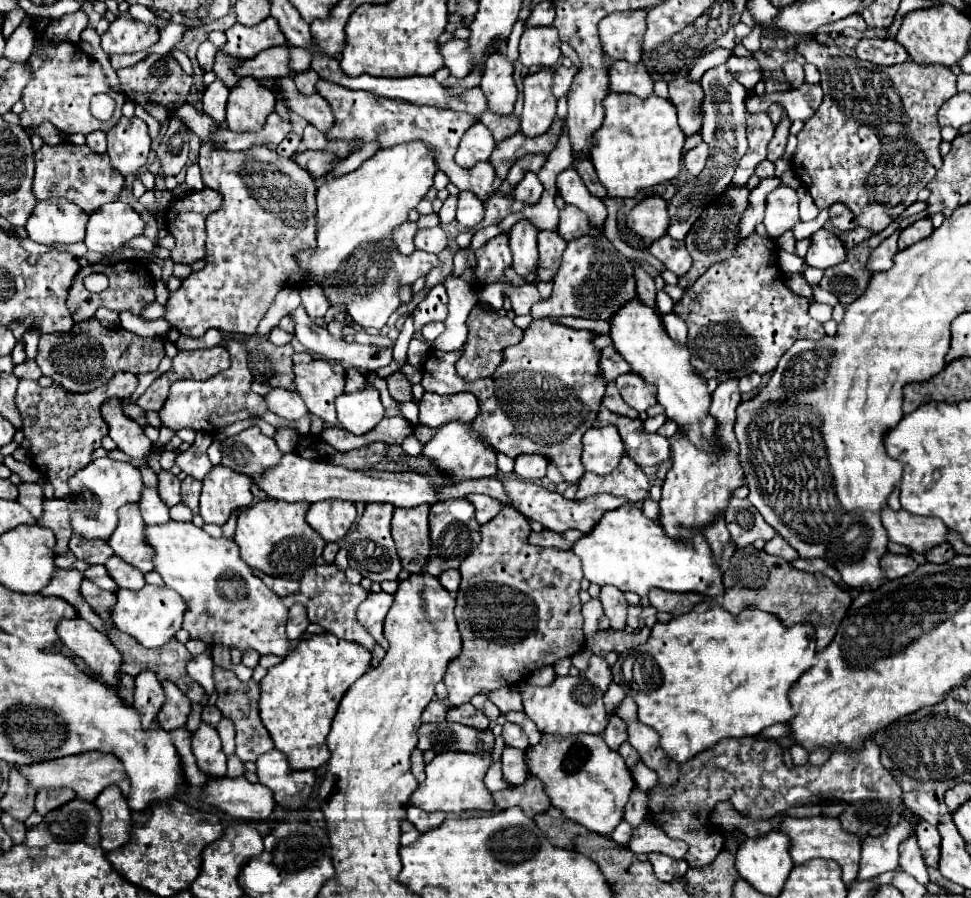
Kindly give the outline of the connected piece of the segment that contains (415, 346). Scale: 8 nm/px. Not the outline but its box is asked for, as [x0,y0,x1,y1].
[407,336,430,367]

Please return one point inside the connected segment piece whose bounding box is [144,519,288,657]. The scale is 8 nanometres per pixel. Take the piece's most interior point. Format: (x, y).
(241, 612)

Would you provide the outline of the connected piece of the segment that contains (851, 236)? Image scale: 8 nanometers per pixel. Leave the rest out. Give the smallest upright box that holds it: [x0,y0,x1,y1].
[823,221,872,250]

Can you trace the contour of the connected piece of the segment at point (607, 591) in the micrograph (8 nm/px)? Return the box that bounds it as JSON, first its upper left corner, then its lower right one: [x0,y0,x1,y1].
[600,585,628,631]

